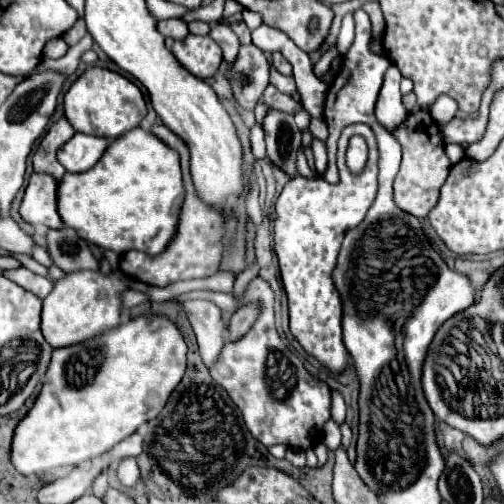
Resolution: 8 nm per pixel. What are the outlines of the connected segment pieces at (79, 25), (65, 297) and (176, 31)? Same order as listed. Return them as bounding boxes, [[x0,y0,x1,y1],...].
[[63,20,87,42],[41,270,129,348],[157,18,189,40]]

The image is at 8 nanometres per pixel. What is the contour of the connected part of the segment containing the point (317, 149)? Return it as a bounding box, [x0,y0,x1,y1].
[311,138,327,174]

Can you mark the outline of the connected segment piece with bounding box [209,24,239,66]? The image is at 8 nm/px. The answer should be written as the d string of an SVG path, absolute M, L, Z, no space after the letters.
M213 24L213 30L209 34L223 50L223 58L229 66L233 66L235 58L237 58L237 52L239 52L239 38L235 36L235 32L225 26L225 24Z

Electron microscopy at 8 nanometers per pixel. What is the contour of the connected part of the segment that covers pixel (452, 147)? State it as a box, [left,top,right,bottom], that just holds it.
[445,143,465,164]

